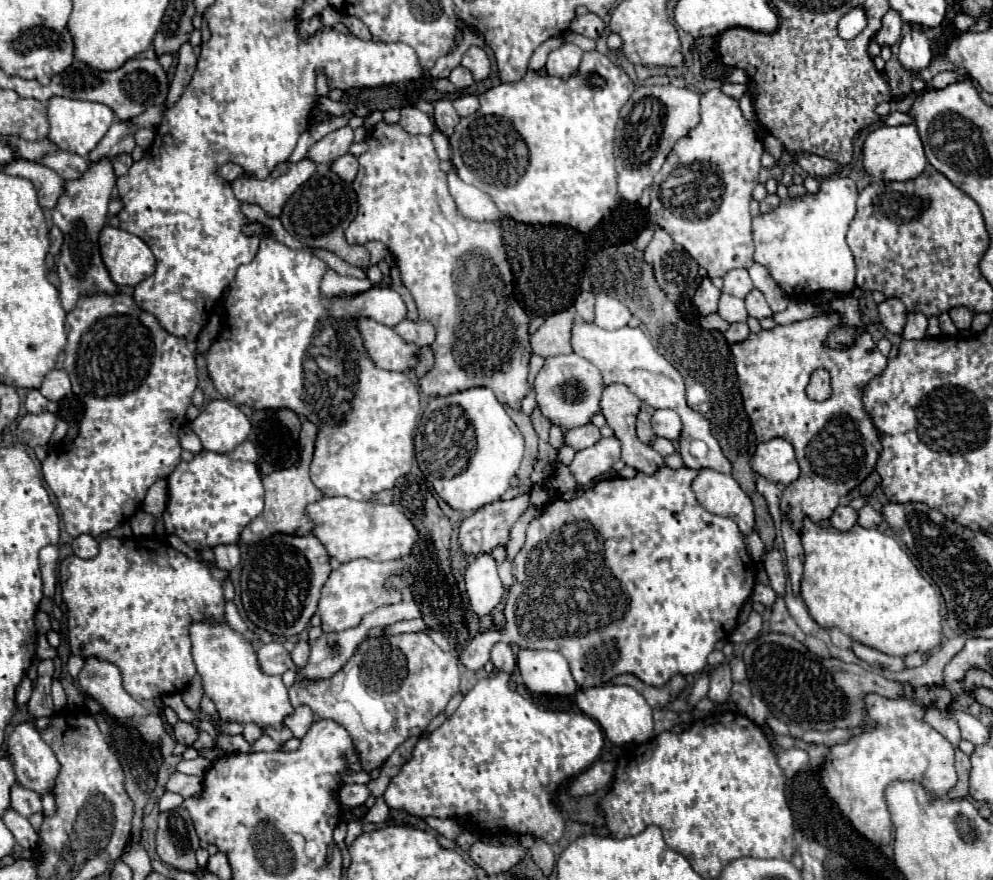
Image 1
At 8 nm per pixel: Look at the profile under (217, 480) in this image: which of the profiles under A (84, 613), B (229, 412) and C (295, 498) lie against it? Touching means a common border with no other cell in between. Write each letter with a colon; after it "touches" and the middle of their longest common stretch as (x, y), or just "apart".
A: touches (205, 547)
B: touches (216, 452)
C: touches (264, 494)

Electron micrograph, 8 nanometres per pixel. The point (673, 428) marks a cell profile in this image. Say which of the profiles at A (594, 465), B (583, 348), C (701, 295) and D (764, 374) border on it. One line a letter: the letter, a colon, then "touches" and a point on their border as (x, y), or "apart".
A: apart
B: touches (677, 415)
C: apart
D: apart

